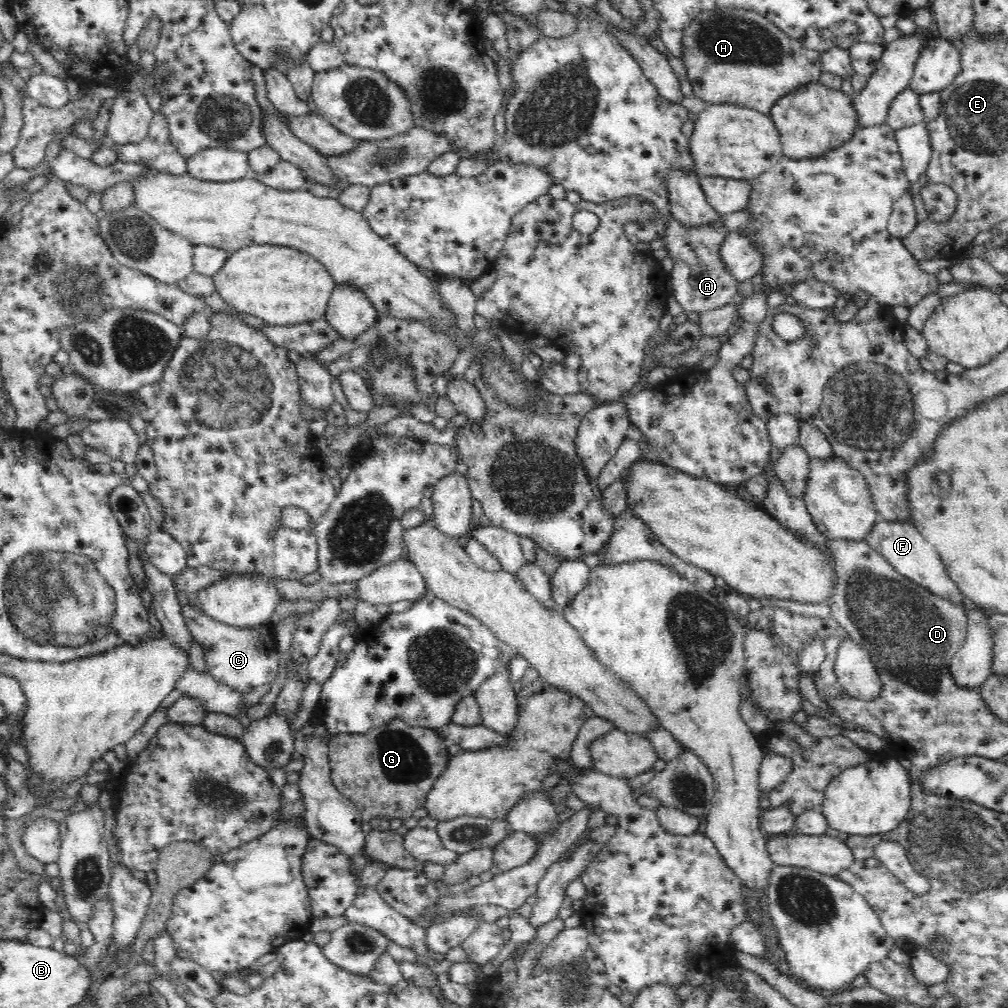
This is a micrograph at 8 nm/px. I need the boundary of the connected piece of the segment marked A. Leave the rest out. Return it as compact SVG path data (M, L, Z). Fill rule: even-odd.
M672 218L666 228L665 246L673 258L673 269L669 274L673 285L672 295L682 306L684 312L697 312L699 315L722 308L730 303L738 294L738 282L723 267L719 259L719 248L728 232L724 221L718 228L684 228L676 219Z

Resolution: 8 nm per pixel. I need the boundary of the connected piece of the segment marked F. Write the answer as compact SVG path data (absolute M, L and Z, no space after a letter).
M878 519L874 522L870 532L866 534L865 541L872 551L880 554L896 571L910 578L916 584L920 584L946 599L958 601L960 605L968 605L967 599L961 593L958 585L946 574L946 568L940 560L938 552L911 522L896 523Z

